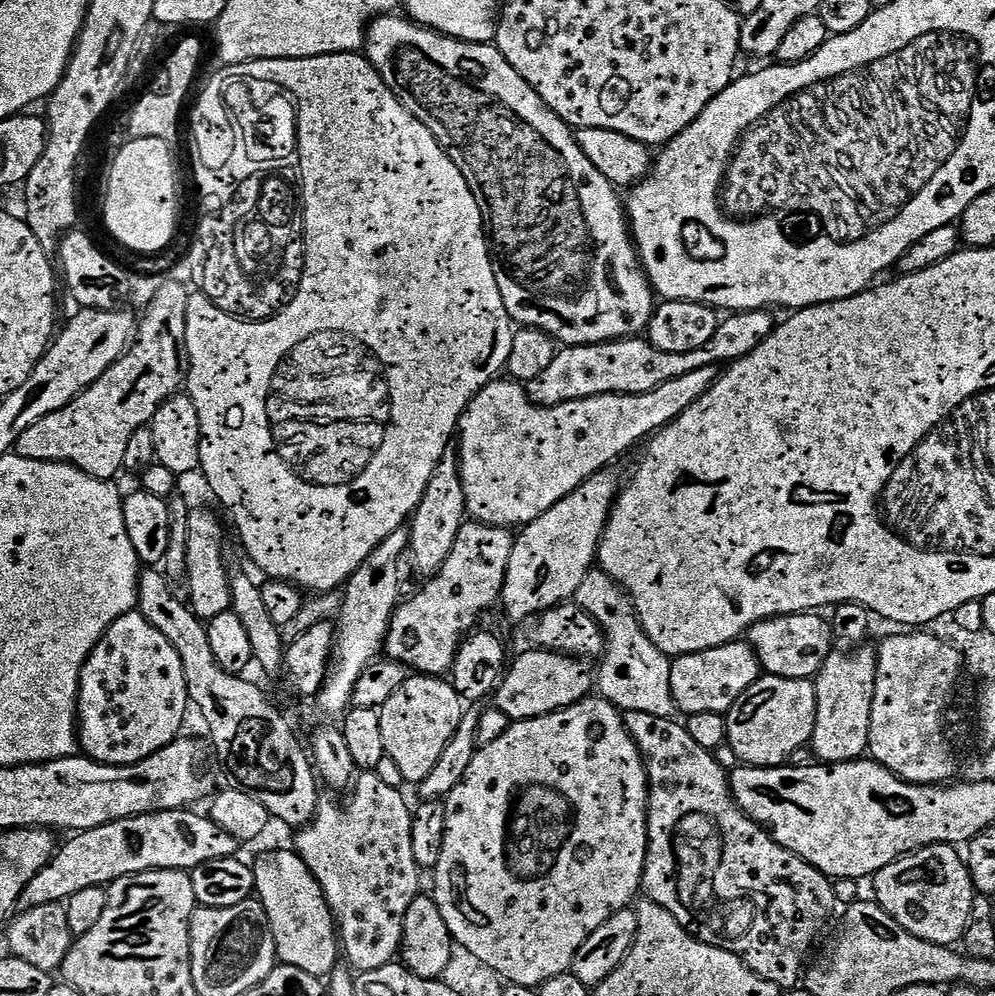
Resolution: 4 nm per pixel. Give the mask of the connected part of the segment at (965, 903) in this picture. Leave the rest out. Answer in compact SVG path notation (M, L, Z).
M944 846L939 849L940 856L933 860L924 860L905 872L889 871L883 877L885 880L876 888L880 895L879 906L904 927L909 935L925 940L926 943L954 945L952 943L955 940L963 938L968 923L974 917L978 894L972 887L972 876L967 863L962 856L960 860L956 851L955 847Z

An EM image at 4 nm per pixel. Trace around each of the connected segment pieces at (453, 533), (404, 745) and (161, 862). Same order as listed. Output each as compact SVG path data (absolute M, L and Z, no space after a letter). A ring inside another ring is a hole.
M449 450L440 459L440 465L420 499L420 507L410 520L410 556L412 554L412 560L422 575L428 576L427 578L435 577L446 562L458 538L460 527L465 522L464 483L460 481L458 456L455 451Z
M412 674L379 709L387 759L396 763L401 778L409 780L413 786L423 784L431 774L460 725L461 709L452 705L452 700L456 699L456 689L451 683L434 676Z
M149 810L142 816L131 816L125 820L115 820L88 832L82 832L71 837L68 845L61 847L49 860L47 866L38 873L31 882L24 886L18 901L19 907L43 909L45 904L67 902L71 896L78 894L78 890L108 886L111 880L120 880L123 876L136 876L146 872L187 872L202 866L211 860L222 860L233 855L234 841L230 834L226 834L216 827L207 815L195 816L192 810L177 810L166 812L163 810Z

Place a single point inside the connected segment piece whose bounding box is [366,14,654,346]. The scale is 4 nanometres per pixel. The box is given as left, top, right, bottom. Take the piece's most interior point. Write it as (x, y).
(564, 257)

